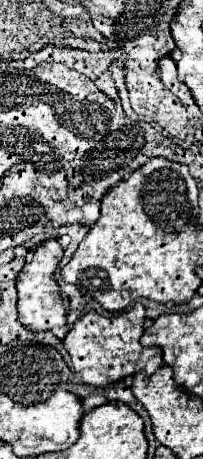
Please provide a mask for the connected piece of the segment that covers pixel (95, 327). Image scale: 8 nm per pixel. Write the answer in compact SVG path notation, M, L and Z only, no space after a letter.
M144 306L132 308L132 322L126 318L126 314L106 318L100 316L96 310L90 310L82 318L78 318L72 330L62 340L74 364L72 382L104 388L136 372L146 372L148 376L154 374L162 366L162 352L160 348L142 348L138 342L142 334L144 334Z

